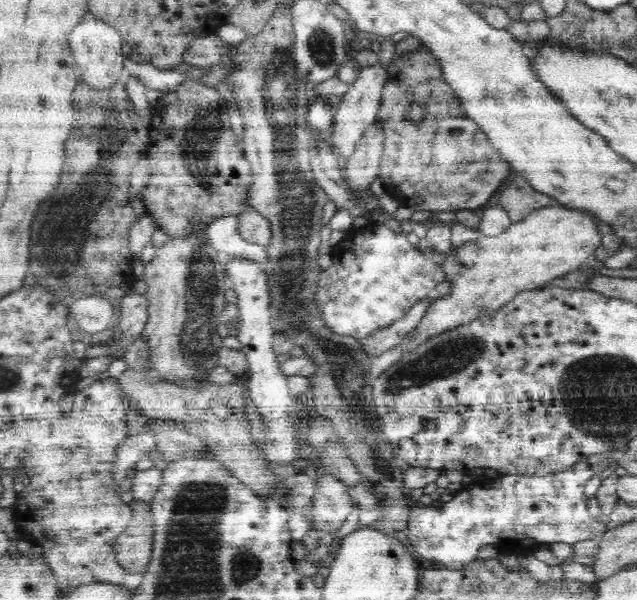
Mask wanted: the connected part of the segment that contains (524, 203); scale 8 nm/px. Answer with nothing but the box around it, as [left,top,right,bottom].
[497,174,559,223]

